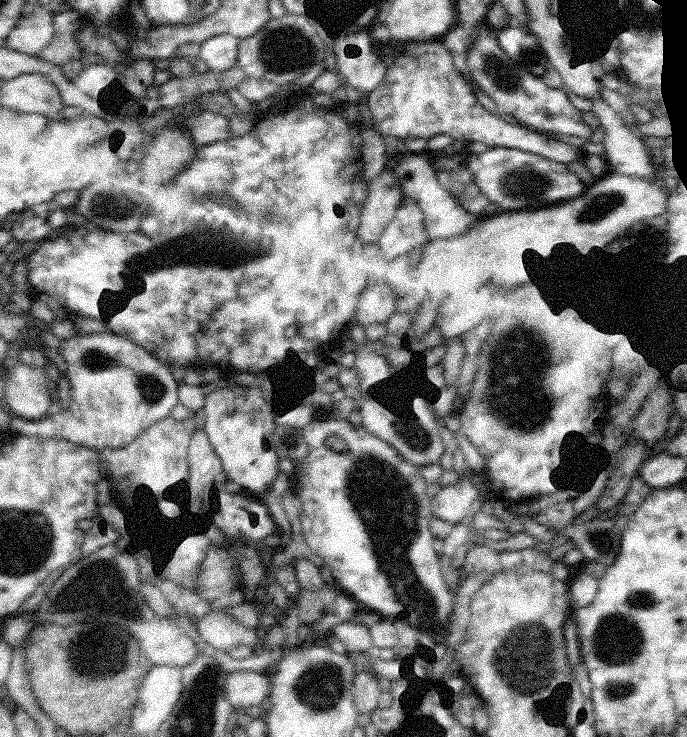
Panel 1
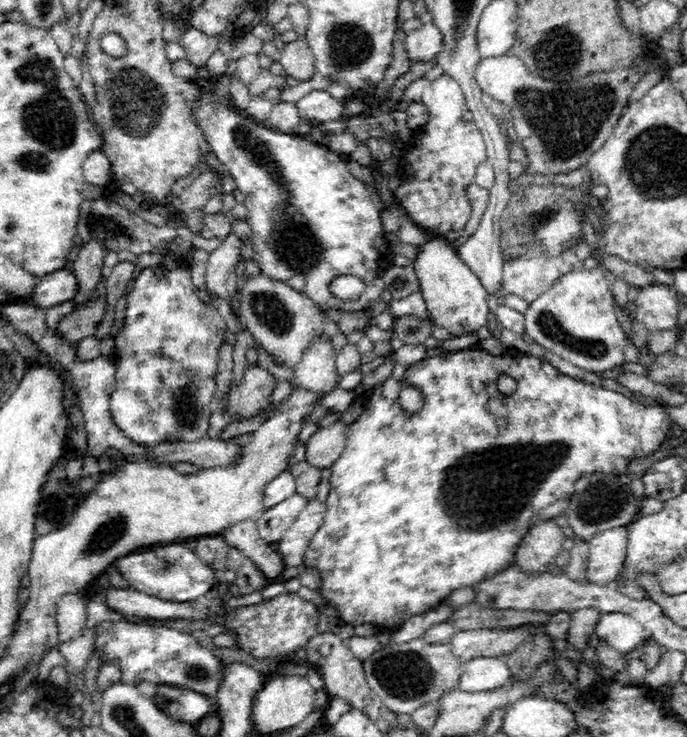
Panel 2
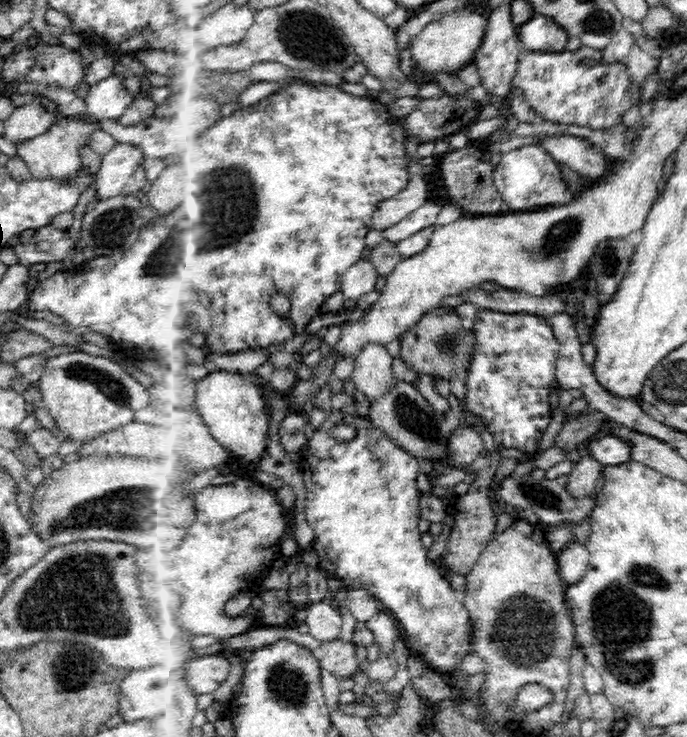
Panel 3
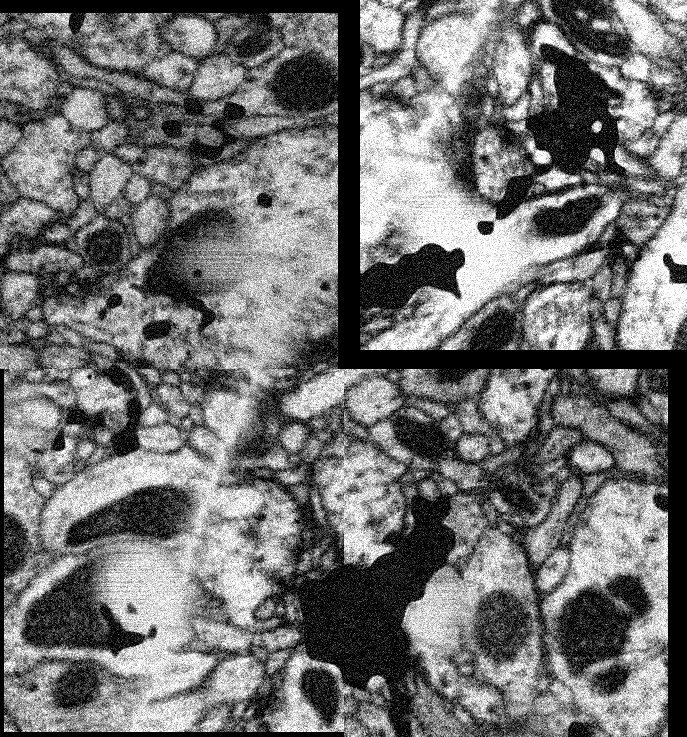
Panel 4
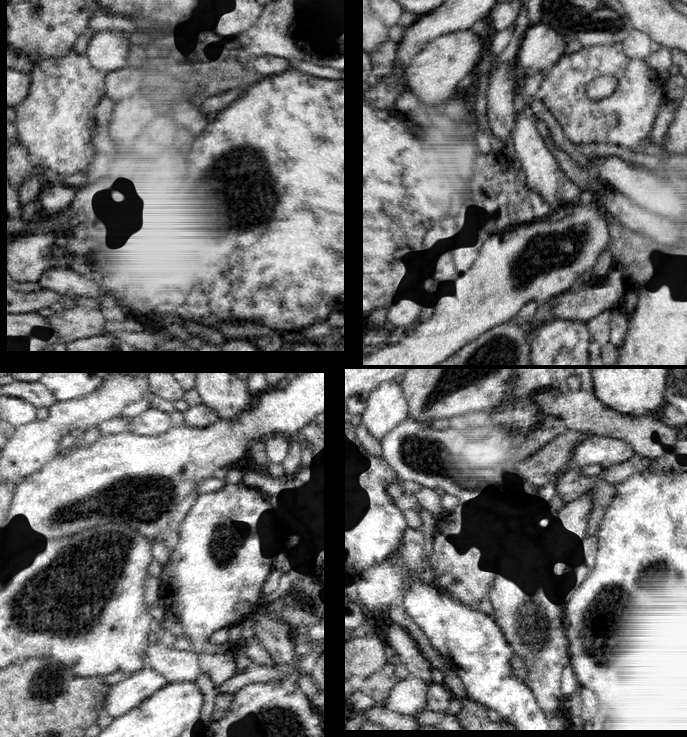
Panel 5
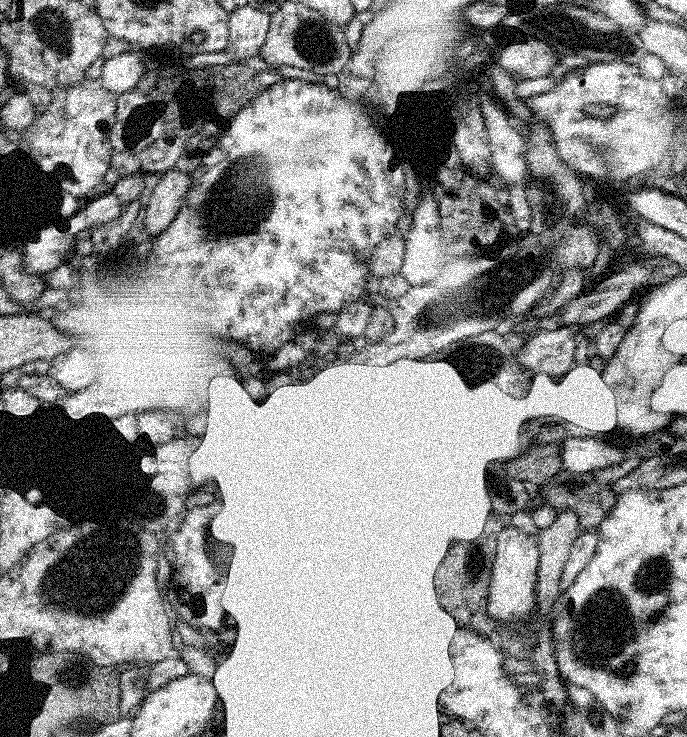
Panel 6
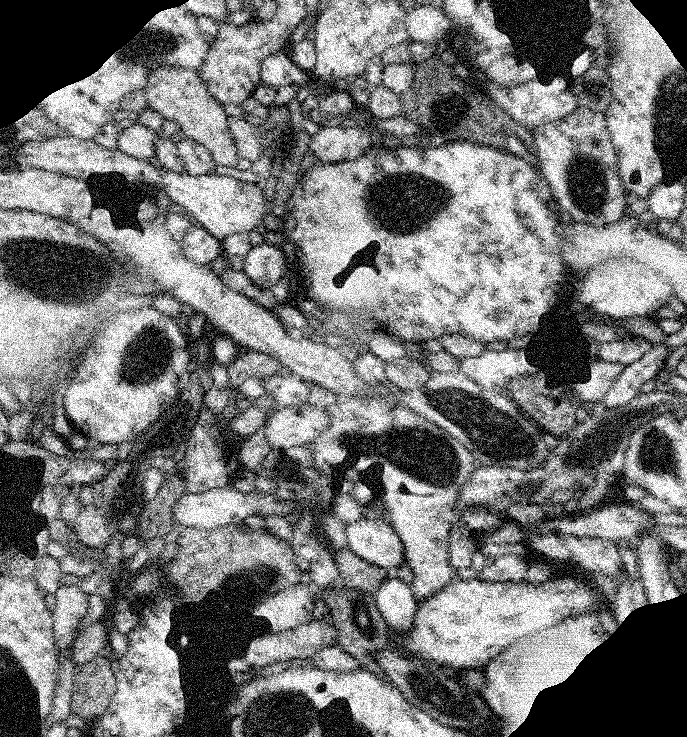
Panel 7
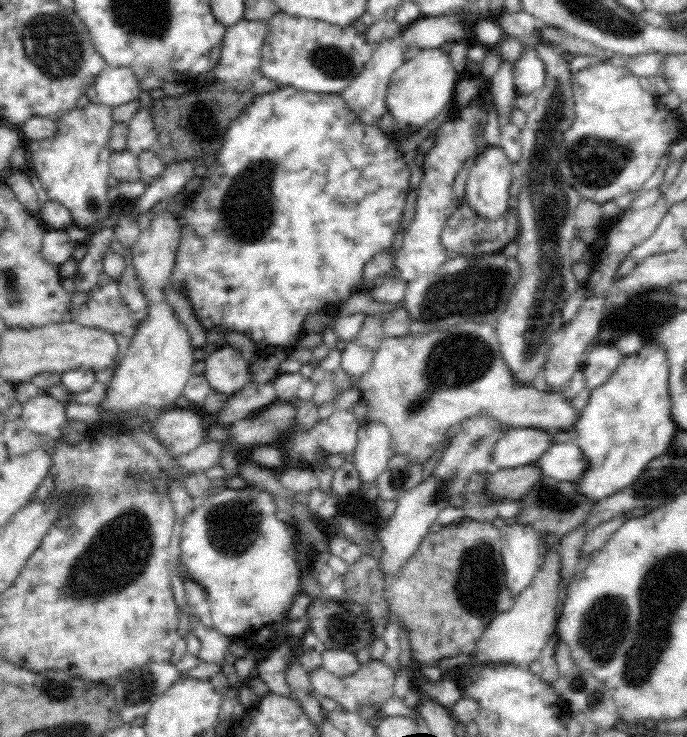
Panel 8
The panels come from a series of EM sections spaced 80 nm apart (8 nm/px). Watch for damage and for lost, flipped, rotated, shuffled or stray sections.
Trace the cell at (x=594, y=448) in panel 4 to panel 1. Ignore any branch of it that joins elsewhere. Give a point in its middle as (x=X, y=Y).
(x=661, y=472)

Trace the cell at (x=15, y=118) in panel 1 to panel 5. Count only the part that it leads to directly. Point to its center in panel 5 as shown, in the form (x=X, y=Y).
(x=57, y=121)

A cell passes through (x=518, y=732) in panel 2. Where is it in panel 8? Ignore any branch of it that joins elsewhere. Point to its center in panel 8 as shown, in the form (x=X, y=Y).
(x=228, y=7)

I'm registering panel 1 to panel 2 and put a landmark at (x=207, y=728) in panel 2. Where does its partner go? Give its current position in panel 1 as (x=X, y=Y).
(x=499, y=16)

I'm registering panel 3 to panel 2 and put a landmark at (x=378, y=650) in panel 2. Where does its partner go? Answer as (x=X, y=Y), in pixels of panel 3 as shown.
(x=333, y=68)

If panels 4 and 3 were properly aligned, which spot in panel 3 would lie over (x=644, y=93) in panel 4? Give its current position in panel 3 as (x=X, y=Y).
(x=633, y=71)

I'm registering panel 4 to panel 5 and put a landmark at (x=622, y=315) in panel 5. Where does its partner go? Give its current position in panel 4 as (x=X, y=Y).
(x=621, y=273)

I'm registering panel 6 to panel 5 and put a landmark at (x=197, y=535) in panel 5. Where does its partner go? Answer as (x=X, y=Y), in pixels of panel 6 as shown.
(x=196, y=543)

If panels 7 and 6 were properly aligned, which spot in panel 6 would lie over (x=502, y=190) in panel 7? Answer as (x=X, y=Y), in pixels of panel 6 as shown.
(x=287, y=110)

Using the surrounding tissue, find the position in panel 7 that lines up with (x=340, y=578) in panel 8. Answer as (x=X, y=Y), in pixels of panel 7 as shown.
(x=160, y=476)

